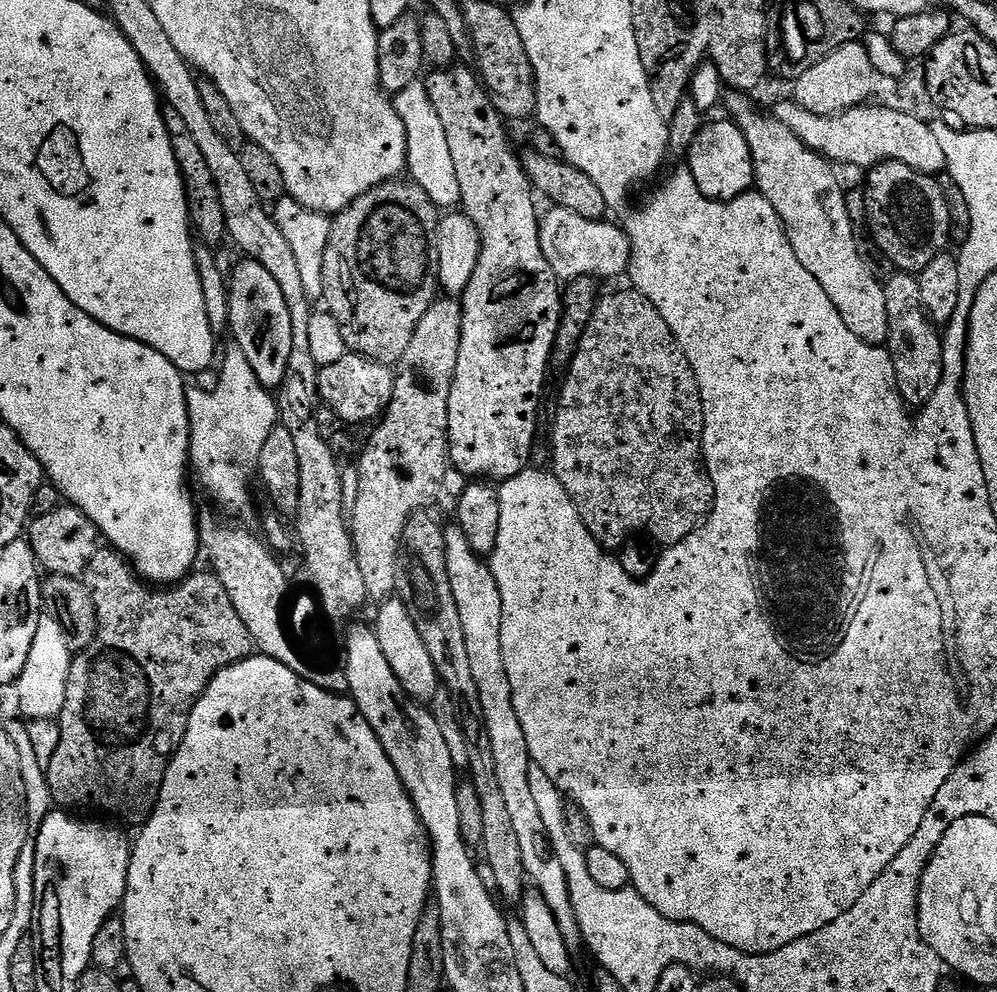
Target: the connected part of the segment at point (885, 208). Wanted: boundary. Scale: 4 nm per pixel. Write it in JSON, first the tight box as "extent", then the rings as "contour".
{"extent":[867,160,952,274],"contour":[[[884,160],[867,169],[868,184],[868,222],[870,233],[876,239],[876,244],[888,255],[888,260],[901,272],[919,274],[924,271],[934,258],[938,258],[949,247],[948,239],[952,236],[952,212],[948,209],[948,200],[940,189],[936,176],[927,176],[925,172],[911,168],[901,160]]]}

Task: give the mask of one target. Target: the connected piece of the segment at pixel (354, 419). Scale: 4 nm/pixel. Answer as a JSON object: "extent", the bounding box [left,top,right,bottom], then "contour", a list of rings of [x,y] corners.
{"extent":[320,354,396,424],"contour":[[[347,354],[338,362],[320,369],[320,400],[338,413],[341,421],[348,424],[364,424],[384,415],[392,401],[396,377],[387,364],[379,364],[367,356]]]}

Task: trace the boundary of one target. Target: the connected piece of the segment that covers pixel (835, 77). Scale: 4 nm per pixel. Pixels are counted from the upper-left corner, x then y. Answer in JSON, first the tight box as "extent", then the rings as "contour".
{"extent":[794,42,878,116],"contour":[[[857,42],[834,50],[826,58],[822,58],[822,62],[810,66],[810,70],[806,70],[801,76],[795,77],[794,84],[796,84],[796,93],[794,93],[794,99],[796,103],[802,105],[802,107],[810,110],[814,114],[835,116],[848,108],[861,107],[871,97],[868,95],[871,94],[872,87],[876,83],[878,83],[878,77],[874,70],[874,62],[870,60],[870,54],[863,43]]]}

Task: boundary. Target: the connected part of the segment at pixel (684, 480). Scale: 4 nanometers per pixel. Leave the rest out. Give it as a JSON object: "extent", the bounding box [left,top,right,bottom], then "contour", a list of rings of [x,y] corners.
{"extent":[551,290,716,550],"contour":[[[627,290],[628,292],[616,292],[613,296],[605,295],[603,299],[596,305],[596,313],[590,318],[590,322],[586,326],[586,330],[580,339],[580,345],[576,347],[576,353],[572,355],[570,363],[567,365],[568,377],[564,380],[564,385],[560,388],[560,401],[556,404],[556,421],[552,424],[552,465],[551,471],[558,478],[558,482],[562,482],[562,486],[570,494],[570,498],[576,503],[576,508],[580,512],[584,524],[588,527],[596,541],[600,543],[605,550],[623,549],[624,543],[631,540],[632,537],[638,535],[651,536],[657,544],[661,546],[671,546],[682,542],[695,528],[700,527],[708,516],[712,513],[712,507],[716,505],[716,484],[710,478],[708,467],[704,465],[704,403],[700,397],[700,387],[696,381],[694,370],[690,366],[690,362],[686,358],[686,354],[682,350],[682,346],[676,340],[675,334],[670,330],[670,326],[666,326],[666,318],[662,318],[662,314],[658,314],[658,310],[654,306],[654,302],[650,302],[650,298],[646,298],[642,293],[635,290]]]}

